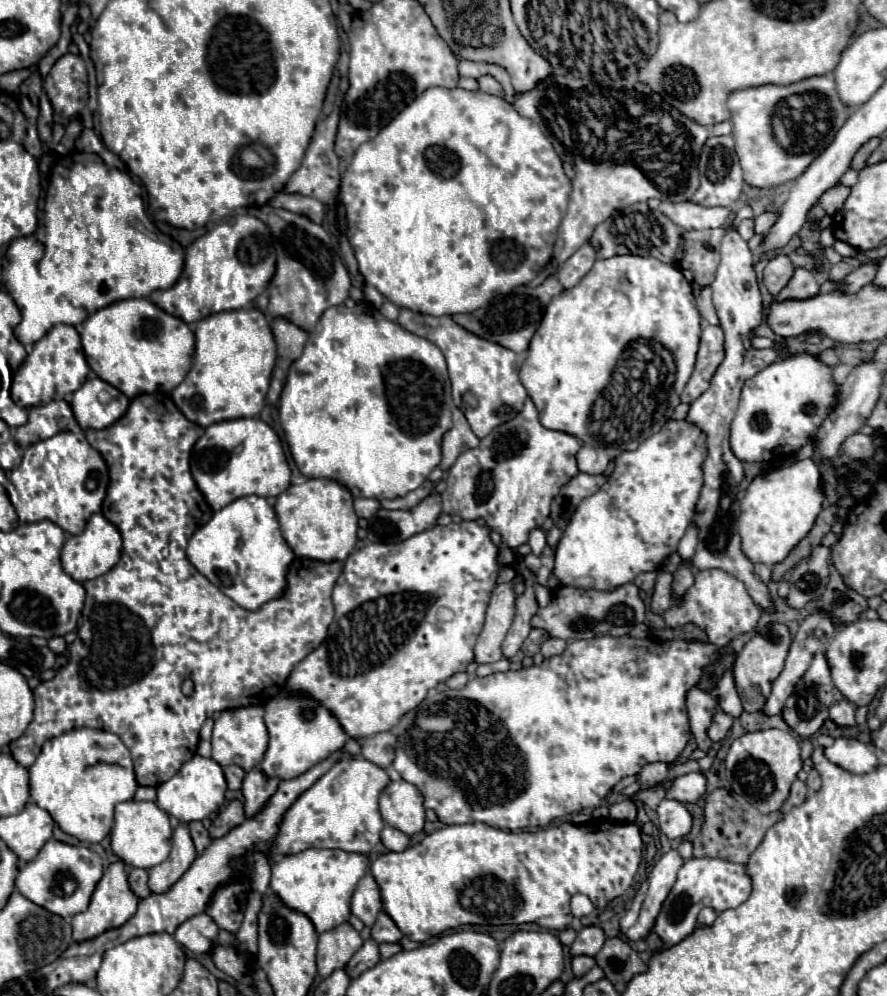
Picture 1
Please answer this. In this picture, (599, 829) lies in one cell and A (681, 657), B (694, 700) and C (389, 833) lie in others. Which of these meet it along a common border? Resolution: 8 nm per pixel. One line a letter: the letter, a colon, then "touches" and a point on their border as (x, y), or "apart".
A: touches (480, 822)
B: apart
C: touches (400, 850)

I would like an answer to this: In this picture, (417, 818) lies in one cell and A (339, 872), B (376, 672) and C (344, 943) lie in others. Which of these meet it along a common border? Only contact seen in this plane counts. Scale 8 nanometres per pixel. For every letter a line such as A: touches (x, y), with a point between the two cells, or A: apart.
A: apart
B: apart
C: apart

